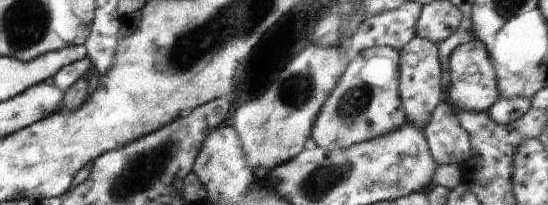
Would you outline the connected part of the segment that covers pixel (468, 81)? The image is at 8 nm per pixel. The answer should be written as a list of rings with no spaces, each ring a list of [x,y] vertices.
[[[476,39],[454,49],[449,61],[447,99],[446,97],[443,99],[452,105],[455,113],[462,110],[471,112],[489,110],[499,97],[497,75],[486,46]]]

